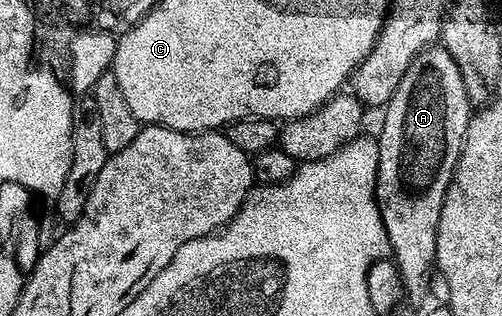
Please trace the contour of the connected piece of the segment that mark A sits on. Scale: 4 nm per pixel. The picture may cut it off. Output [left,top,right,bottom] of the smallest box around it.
[376,44,474,298]

